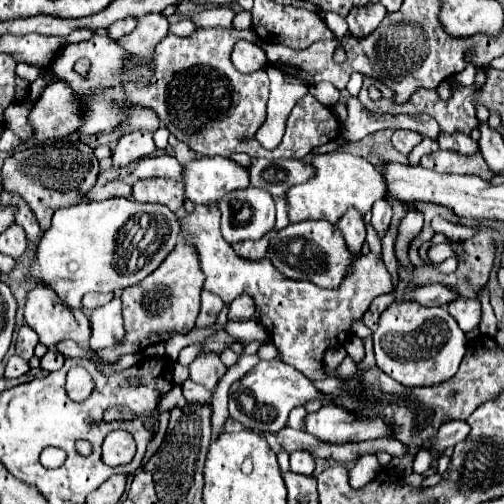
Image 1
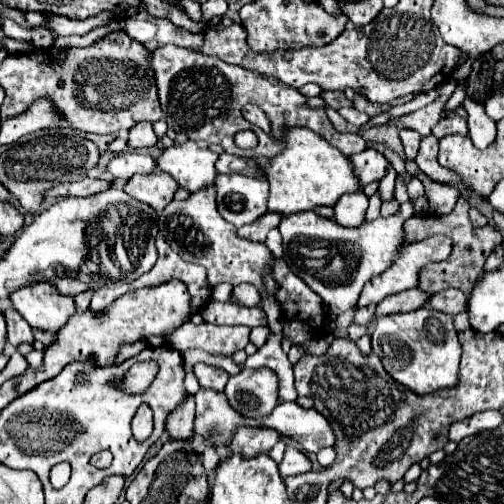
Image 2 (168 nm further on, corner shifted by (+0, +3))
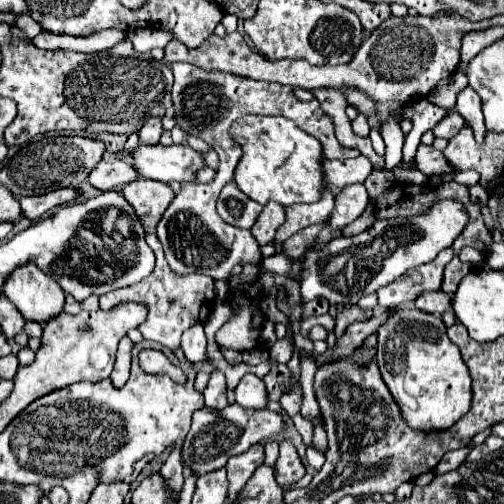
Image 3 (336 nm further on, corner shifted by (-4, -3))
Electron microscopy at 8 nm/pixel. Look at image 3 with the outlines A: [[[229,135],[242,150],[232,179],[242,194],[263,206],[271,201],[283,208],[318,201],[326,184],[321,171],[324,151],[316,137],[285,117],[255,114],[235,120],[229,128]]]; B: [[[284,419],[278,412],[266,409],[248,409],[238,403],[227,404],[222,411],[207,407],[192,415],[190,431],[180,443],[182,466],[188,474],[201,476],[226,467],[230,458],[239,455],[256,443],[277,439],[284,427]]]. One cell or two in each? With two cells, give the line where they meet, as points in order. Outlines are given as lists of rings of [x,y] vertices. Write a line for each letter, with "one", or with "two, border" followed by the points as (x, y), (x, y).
A: one
B: one

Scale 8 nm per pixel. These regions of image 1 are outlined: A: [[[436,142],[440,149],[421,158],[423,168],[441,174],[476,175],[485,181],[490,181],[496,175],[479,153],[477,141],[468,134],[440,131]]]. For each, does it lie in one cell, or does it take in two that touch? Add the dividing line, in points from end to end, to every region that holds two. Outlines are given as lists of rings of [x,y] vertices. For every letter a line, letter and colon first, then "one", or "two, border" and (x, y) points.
A: two, border (440, 149), (451, 150), (464, 155), (477, 152)

